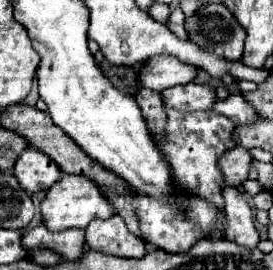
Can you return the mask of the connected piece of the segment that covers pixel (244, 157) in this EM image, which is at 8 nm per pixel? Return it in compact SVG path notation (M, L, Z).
M231 148L217 160L217 166L227 186L241 186L241 182L247 180L249 164L251 164L251 154L245 148Z

